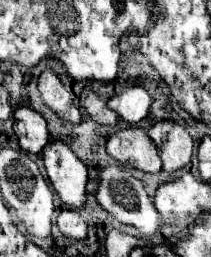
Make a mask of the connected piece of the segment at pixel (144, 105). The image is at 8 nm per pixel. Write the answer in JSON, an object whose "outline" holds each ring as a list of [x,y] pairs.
{"outline":[[[130,85],[122,93],[116,93],[108,99],[108,107],[118,113],[120,121],[136,125],[140,123],[150,109],[152,97],[144,85]]]}

